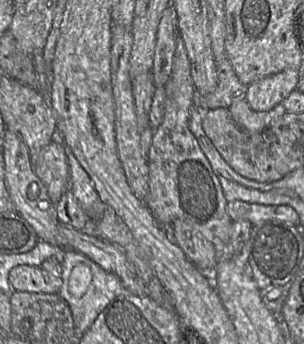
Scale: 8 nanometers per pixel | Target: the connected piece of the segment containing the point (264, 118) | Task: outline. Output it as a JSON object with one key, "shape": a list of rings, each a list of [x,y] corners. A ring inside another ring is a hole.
{"shape":[[[245,99],[234,102],[229,109],[235,123],[248,132],[259,132],[266,129],[287,112],[281,104],[269,111],[258,112],[252,109]]]}

